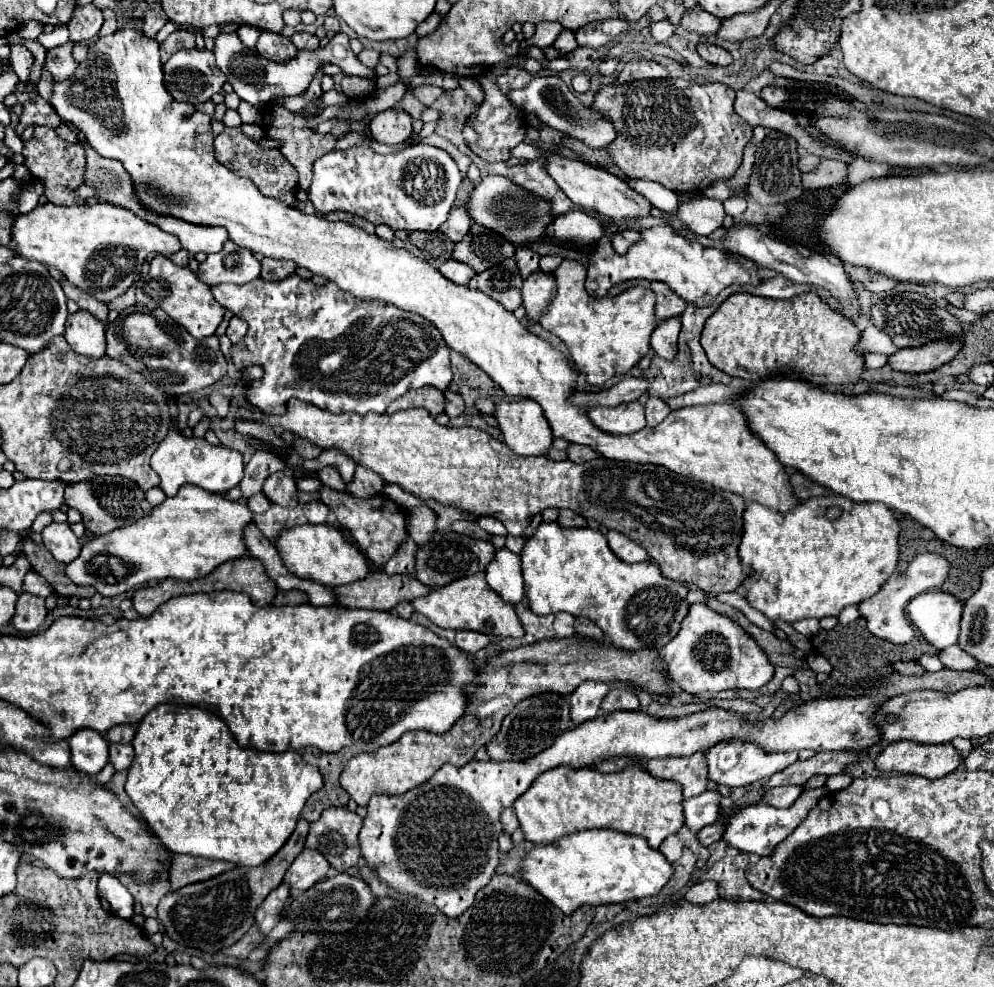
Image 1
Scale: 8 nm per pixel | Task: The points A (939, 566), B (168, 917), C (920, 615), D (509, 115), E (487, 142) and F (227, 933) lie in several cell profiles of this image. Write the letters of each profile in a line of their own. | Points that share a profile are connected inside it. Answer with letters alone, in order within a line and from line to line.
A
B F
C
D E

